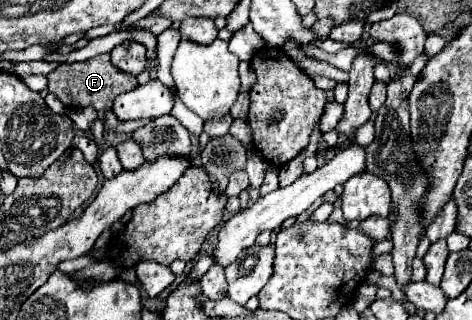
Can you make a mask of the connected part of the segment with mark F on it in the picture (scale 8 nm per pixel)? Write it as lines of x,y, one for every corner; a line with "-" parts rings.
108,53
96,55
94,59
88,59
82,63
72,63
72,65
64,63
48,75
48,91
54,93
68,109
86,107
86,105
92,105
96,111
112,109
112,101
120,93
132,91
136,85
138,85
138,81
134,75
128,75
128,73
112,67

